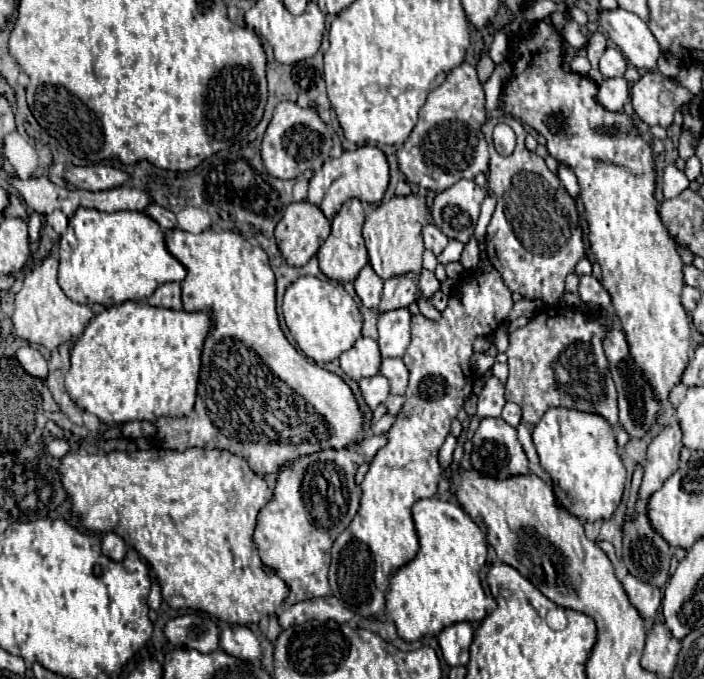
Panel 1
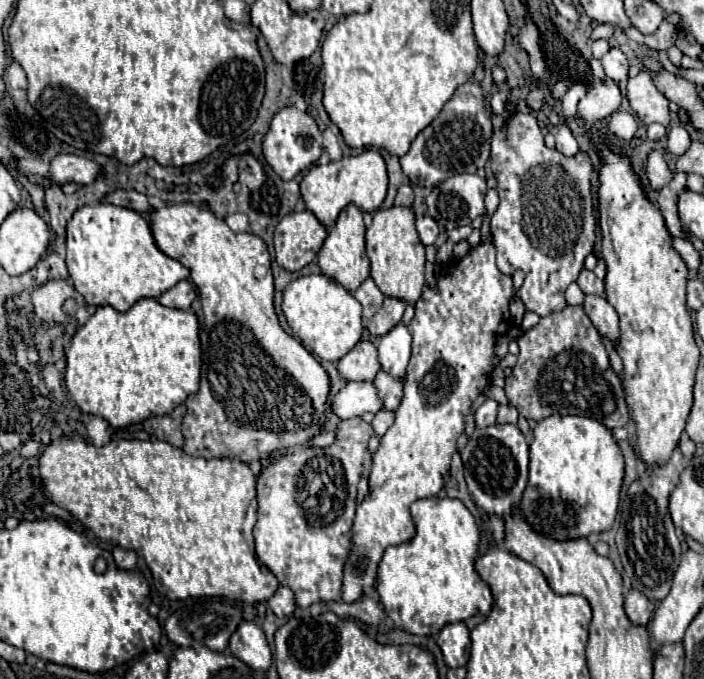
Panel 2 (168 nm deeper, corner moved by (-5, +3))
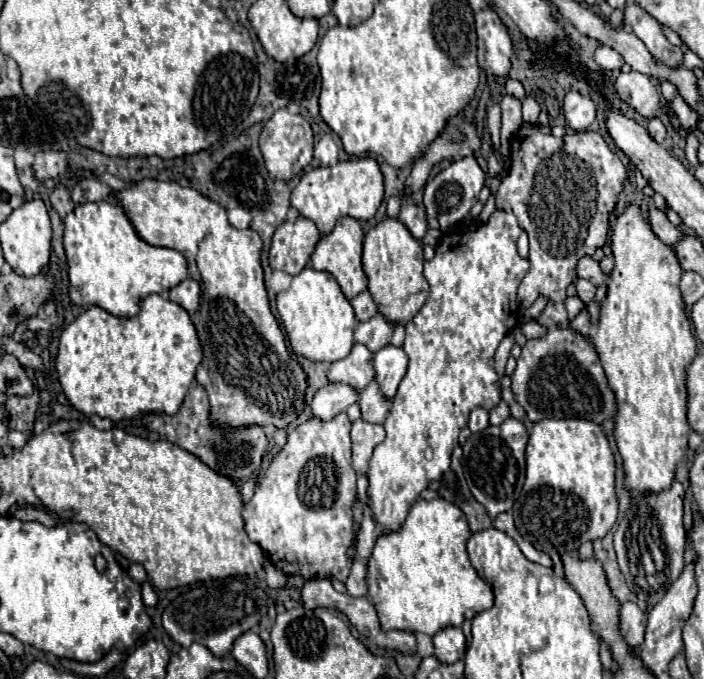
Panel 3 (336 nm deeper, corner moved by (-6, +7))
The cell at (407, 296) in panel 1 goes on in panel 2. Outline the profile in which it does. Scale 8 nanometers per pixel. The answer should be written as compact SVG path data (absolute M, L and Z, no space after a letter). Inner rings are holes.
M385 299L383 307L367 321L367 329L373 337L381 337L385 333L389 333L403 317L405 311L405 303L399 299Z

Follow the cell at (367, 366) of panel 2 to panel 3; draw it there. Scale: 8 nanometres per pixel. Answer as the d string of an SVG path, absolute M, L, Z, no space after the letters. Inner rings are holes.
M356 343L348 357L334 361L328 369L328 381L332 383L348 383L354 389L362 391L374 377L374 365L372 365L374 353L366 347Z

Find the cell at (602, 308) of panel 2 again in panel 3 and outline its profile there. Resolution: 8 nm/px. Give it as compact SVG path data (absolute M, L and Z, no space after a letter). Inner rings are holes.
M576 279L576 289L578 289L578 297L584 301L584 305L590 305L594 301L596 295L596 287L586 281L586 279Z

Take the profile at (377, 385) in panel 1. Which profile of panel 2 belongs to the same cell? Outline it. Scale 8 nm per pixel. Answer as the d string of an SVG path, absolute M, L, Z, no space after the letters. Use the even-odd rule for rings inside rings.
M349 381L331 401L333 413L339 419L357 417L365 411L377 413L379 411L379 397L375 397L375 385L373 383L357 383Z

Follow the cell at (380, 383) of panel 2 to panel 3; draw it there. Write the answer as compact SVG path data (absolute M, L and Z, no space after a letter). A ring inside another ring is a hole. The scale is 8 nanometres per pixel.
M372 381L362 393L360 393L360 409L362 409L362 419L370 423L384 423L388 409L392 407L390 399L384 399L380 393L380 385Z

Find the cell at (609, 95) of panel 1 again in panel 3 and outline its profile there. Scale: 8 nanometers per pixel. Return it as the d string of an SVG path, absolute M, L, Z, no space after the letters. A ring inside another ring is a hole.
M570 91L564 97L564 115L568 127L574 131L586 131L596 119L596 103L588 95Z

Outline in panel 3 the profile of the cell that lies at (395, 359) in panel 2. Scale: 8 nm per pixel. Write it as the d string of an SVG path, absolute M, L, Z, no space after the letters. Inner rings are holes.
M386 345L374 355L374 369L376 369L376 381L384 397L392 399L408 369L408 355L404 353L402 347Z

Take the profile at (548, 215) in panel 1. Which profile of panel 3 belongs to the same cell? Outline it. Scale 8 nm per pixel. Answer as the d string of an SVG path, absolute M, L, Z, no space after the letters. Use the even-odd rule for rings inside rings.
M522 125L514 135L512 135L512 141L510 141L510 171L508 175L502 179L500 183L500 189L496 193L496 209L504 209L504 211L510 211L516 215L518 219L518 225L520 229L524 229L530 237L530 269L526 273L526 277L522 279L520 287L518 287L518 301L520 305L526 309L530 307L538 297L546 297L548 301L564 301L566 299L566 289L570 283L574 283L576 279L576 263L578 259L582 259L584 255L592 255L598 247L602 247L606 243L606 237L608 237L608 213L614 209L616 205L616 195L622 191L622 183L626 179L626 167L622 165L620 157L616 153L612 153L606 145L606 141L602 139L602 135L598 131L582 131L582 133L574 133L570 131L566 137L562 139L556 139L554 135L544 135L536 125Z

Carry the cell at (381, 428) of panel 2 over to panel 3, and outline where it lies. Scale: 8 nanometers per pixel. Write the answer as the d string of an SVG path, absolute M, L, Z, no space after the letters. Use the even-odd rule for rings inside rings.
M364 419L354 421L352 425L352 465L356 473L366 475L372 451L384 439L384 435L386 433L382 425L372 425Z

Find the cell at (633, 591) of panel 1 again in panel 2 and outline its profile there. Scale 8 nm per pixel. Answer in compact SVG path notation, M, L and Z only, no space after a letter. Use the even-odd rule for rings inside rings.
M635 589L629 591L629 595L625 597L625 613L633 625L647 627L653 615L653 609L655 609L653 601L643 597L643 593L635 593Z

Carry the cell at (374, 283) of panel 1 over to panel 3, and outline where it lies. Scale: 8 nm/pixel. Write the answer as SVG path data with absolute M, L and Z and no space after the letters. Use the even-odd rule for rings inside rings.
M368 289L358 293L354 299L350 299L350 303L354 307L354 313L356 313L358 321L368 321L370 317L374 317L378 313L378 305L374 303L372 293Z

